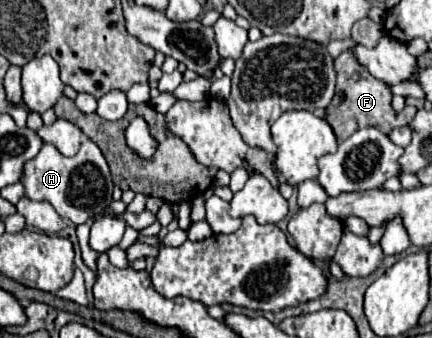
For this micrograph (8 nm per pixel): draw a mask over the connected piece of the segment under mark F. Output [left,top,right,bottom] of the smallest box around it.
[326,50,416,140]

